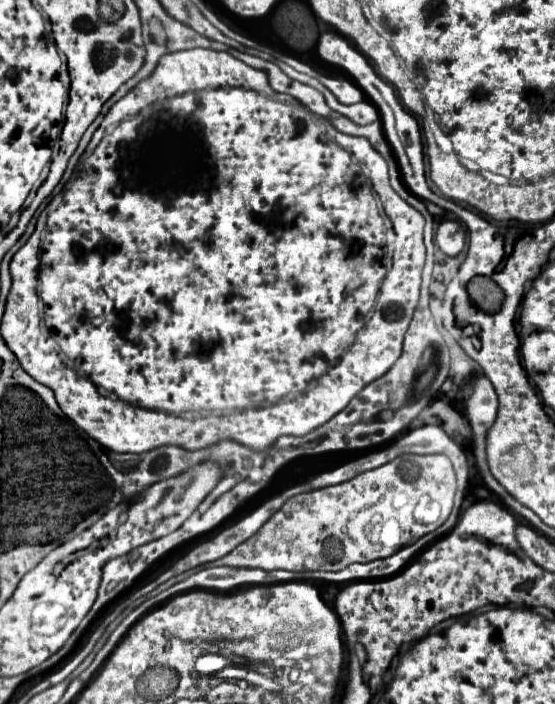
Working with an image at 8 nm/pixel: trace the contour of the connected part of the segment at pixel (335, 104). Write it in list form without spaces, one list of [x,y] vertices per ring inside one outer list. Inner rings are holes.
[[[331,92],[325,96],[327,100],[327,106],[343,116],[347,116],[351,122],[355,122],[357,126],[365,126],[365,124],[371,124],[375,120],[379,120],[379,112],[377,108],[371,104],[371,102],[357,102],[357,104],[351,104],[351,106],[345,106],[341,104]]]

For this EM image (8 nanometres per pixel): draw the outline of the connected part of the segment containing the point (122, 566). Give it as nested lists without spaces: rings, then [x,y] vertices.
[[[177,530],[165,538],[153,540],[145,546],[139,546],[137,550],[131,550],[129,554],[109,560],[107,566],[103,568],[103,576],[101,576],[101,588],[99,588],[99,596],[93,604],[93,608],[89,610],[87,616],[97,616],[97,612],[109,604],[111,600],[115,600],[123,590],[127,590],[133,580],[143,574],[157,558],[161,558],[163,554],[167,554],[169,550],[173,550],[175,546],[179,546],[183,540],[183,530]]]

